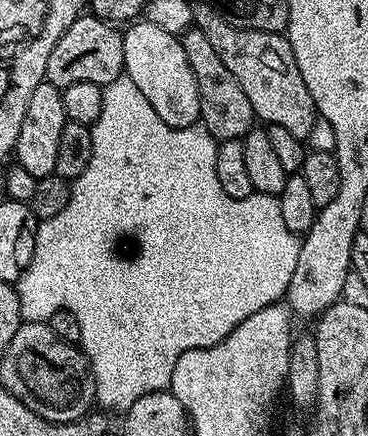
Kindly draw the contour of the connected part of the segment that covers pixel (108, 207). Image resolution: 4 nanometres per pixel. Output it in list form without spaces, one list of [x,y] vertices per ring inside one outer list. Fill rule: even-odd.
[[[123,75],[102,86],[100,119],[96,119],[96,123],[90,126],[90,134],[92,159],[88,159],[88,167],[84,167],[84,171],[80,171],[80,175],[74,178],[70,186],[68,207],[64,207],[60,215],[52,215],[52,219],[39,221],[34,254],[30,265],[18,278],[16,288],[20,311],[27,321],[49,322],[50,316],[61,309],[76,315],[76,323],[80,323],[80,348],[90,363],[90,375],[94,379],[95,402],[106,411],[125,411],[144,395],[169,390],[172,367],[176,367],[176,359],[180,359],[184,351],[220,343],[237,325],[248,319],[248,315],[275,304],[290,286],[292,271],[296,271],[300,237],[284,227],[280,203],[275,194],[253,192],[244,199],[232,199],[224,195],[224,187],[220,187],[220,179],[216,179],[216,151],[219,142],[200,123],[183,129],[168,127],[168,123],[164,123],[160,115],[152,111],[152,103],[144,99],[140,87],[136,87],[130,77]]]

